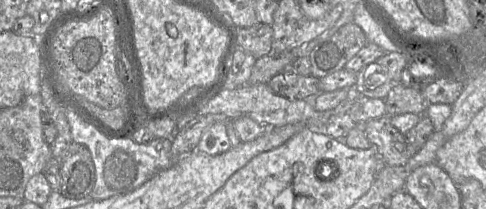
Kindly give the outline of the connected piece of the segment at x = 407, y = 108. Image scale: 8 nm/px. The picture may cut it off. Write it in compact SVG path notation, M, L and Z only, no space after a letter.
M401 83L392 88L384 100L388 116L405 113L425 114L430 104L421 90L403 86Z

